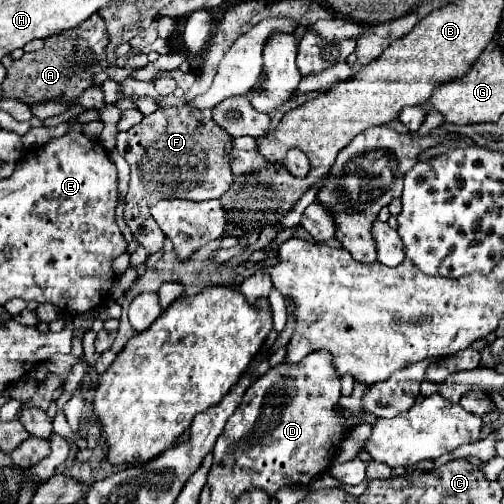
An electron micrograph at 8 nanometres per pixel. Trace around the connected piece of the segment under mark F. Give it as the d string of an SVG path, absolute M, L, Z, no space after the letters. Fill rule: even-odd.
M191 103L179 107L157 109L151 115L117 135L117 151L131 167L131 183L125 201L125 223L129 225L133 237L145 247L147 255L163 249L163 231L155 225L149 215L149 207L161 197L183 197L193 201L219 199L231 185L231 137L223 133L211 119ZM199 163L199 165L197 165Z

